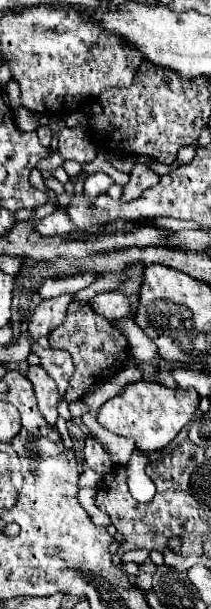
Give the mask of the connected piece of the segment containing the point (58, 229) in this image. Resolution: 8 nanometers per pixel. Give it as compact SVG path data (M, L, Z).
M56 210L54 214L42 218L42 220L34 220L30 222L34 232L38 232L40 236L62 236L70 230L74 230L76 226L70 226L70 218L66 218L66 210Z

